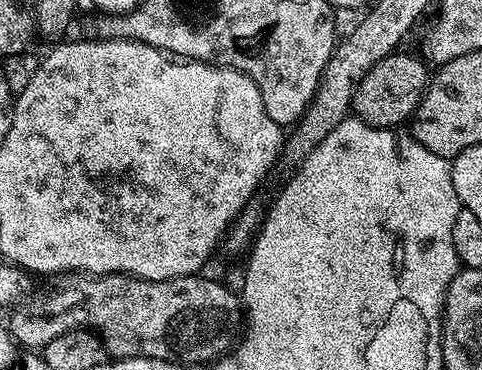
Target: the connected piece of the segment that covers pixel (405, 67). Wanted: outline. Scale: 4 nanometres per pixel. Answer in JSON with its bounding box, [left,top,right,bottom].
[351,52,429,128]

